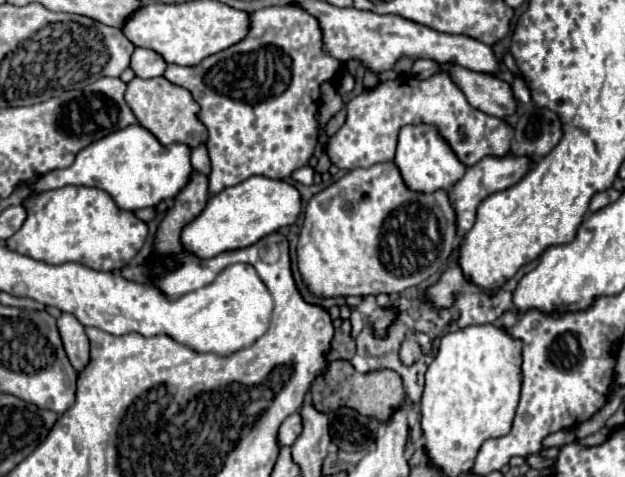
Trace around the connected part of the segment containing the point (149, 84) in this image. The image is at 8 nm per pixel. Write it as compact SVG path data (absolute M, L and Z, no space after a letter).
M133 77L127 83L125 101L131 107L139 125L149 129L163 145L185 143L189 147L197 147L199 143L207 141L205 125L201 125L201 121L197 119L197 103L193 101L191 93L179 85L169 83L165 77L153 77L153 79Z

